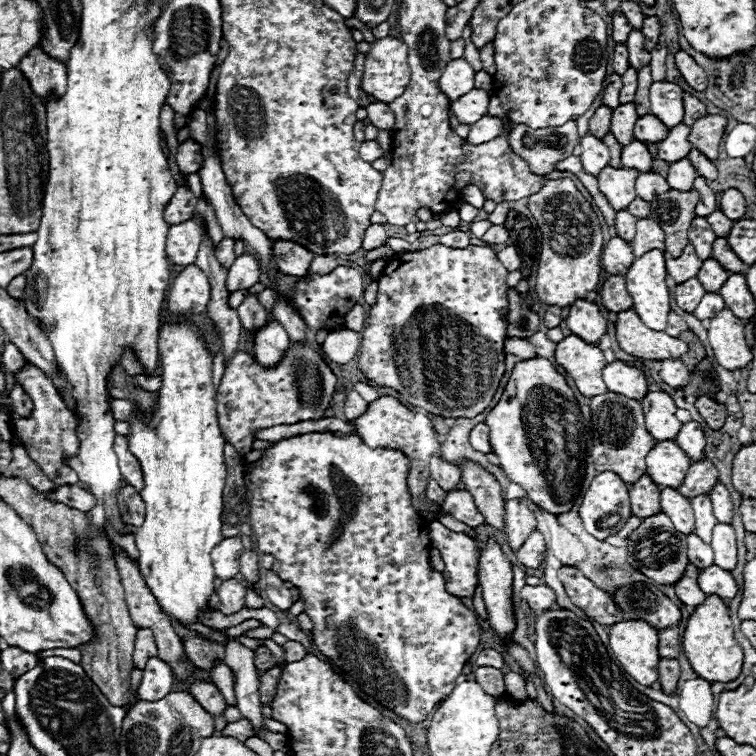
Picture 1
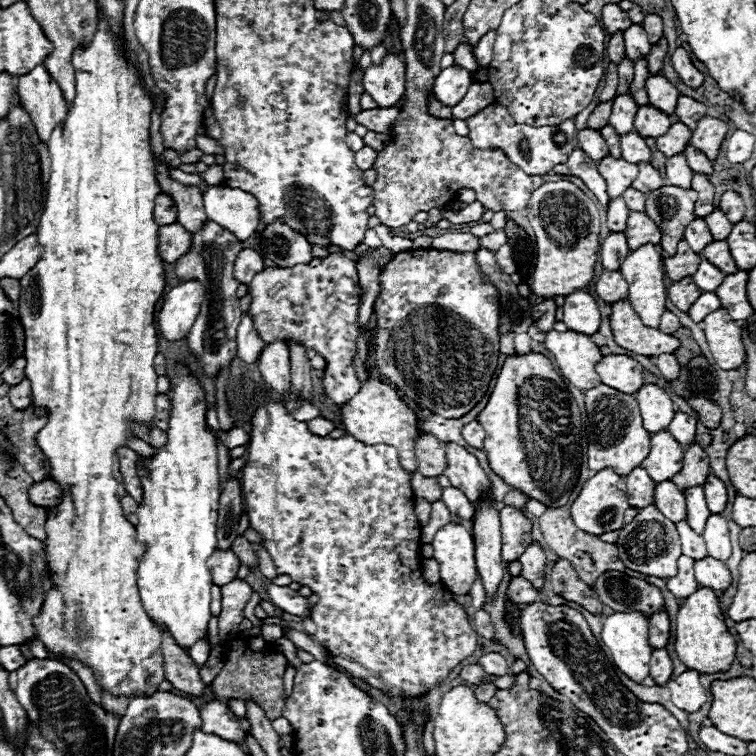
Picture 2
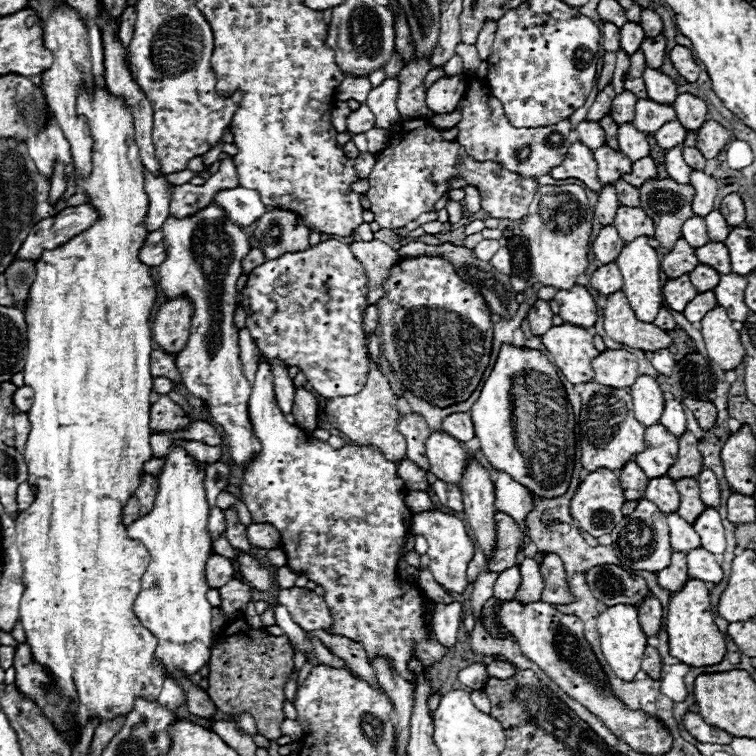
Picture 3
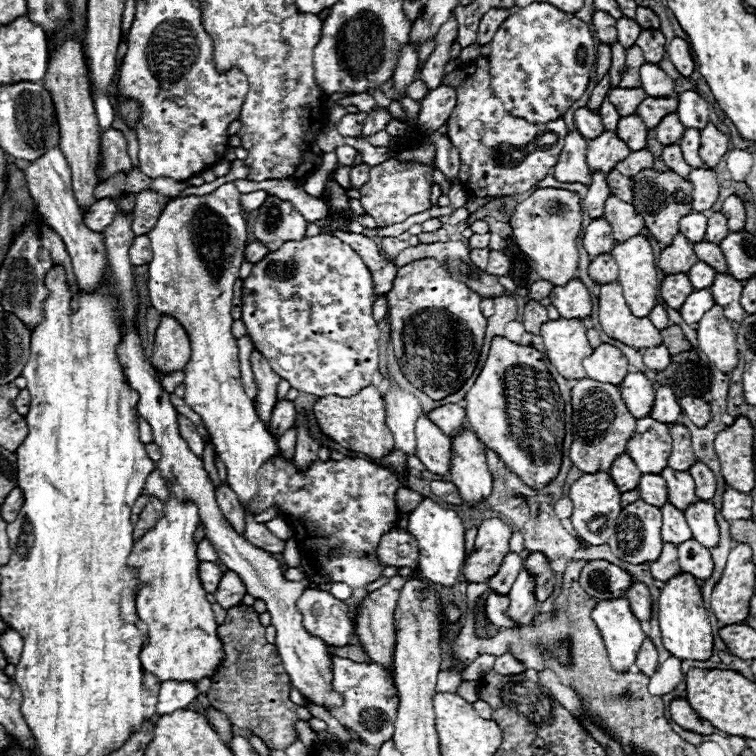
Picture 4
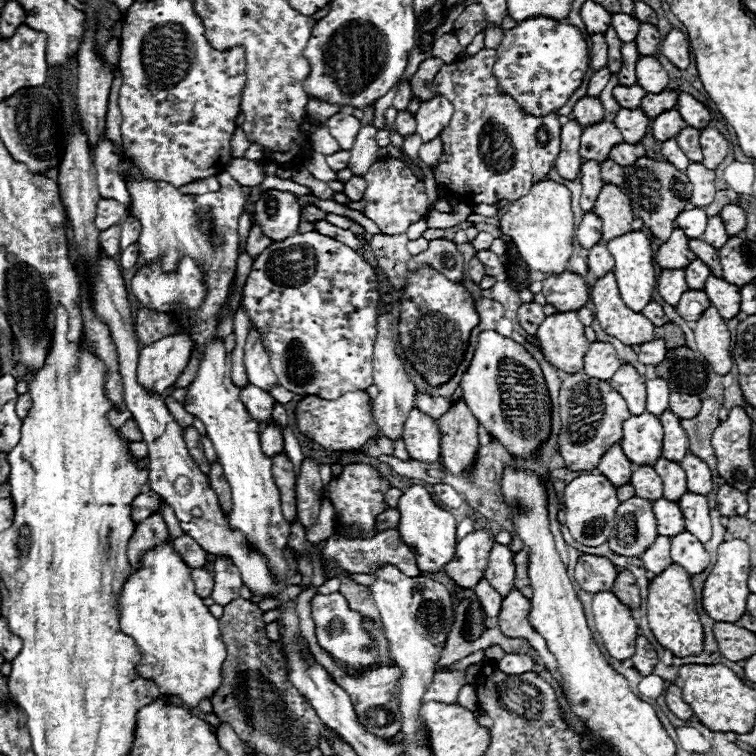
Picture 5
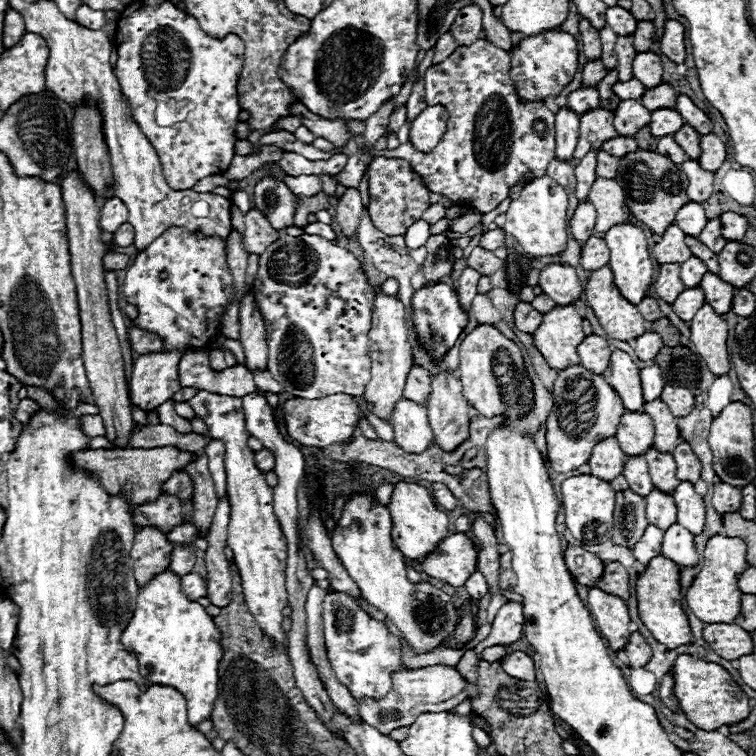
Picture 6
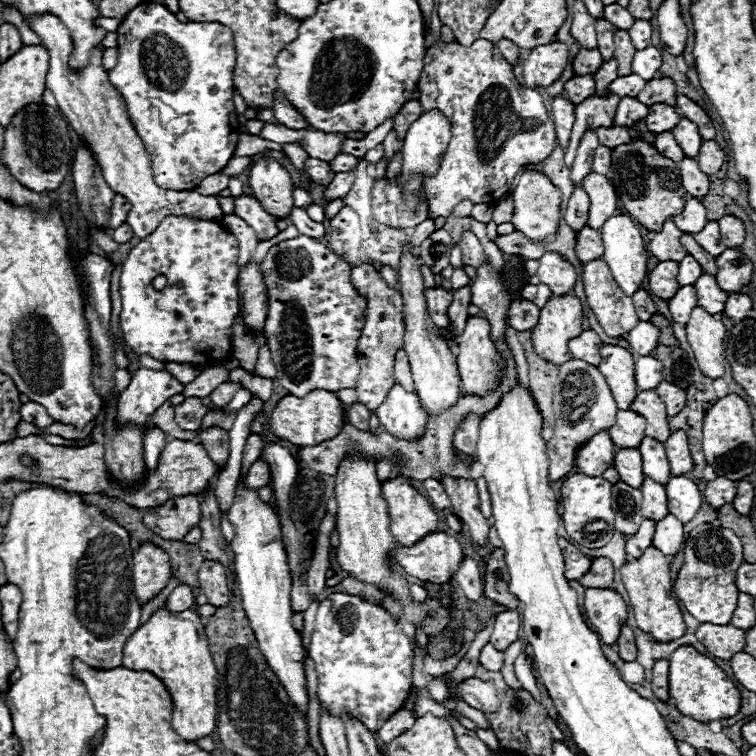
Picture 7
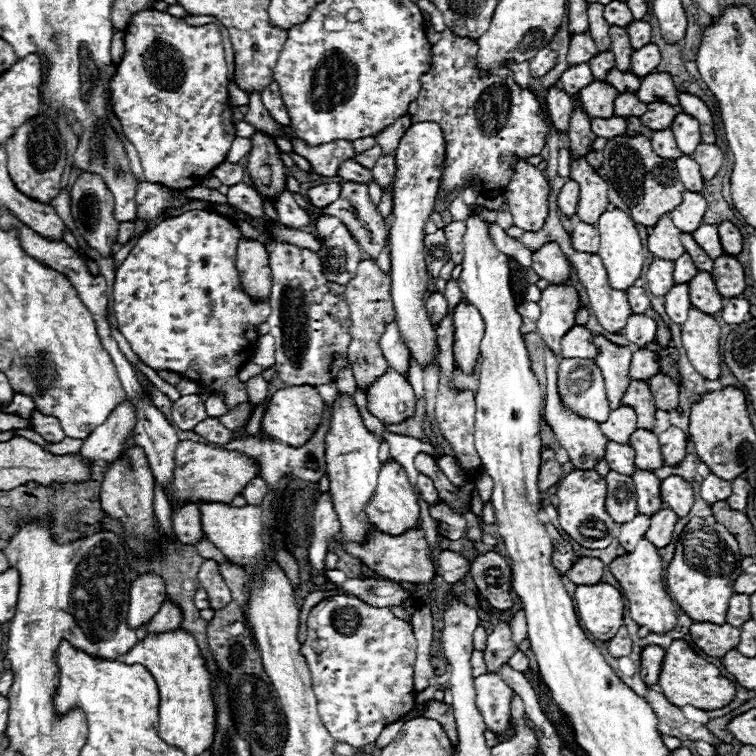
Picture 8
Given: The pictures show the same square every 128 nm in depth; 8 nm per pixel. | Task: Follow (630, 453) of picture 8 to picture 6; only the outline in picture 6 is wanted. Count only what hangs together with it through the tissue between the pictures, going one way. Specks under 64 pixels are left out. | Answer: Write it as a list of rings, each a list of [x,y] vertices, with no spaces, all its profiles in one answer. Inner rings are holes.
[[[628,456],[624,462],[624,470],[622,474],[628,480],[630,490],[634,490],[640,496],[648,496],[654,488],[650,474],[648,474],[648,464],[644,456]]]

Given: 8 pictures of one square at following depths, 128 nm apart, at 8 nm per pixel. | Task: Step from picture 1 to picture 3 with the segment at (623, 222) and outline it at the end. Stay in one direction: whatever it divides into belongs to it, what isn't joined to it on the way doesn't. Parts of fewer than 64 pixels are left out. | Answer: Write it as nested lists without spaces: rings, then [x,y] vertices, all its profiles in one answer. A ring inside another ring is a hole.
[[[612,184],[602,186],[602,190],[598,192],[596,206],[594,206],[594,218],[602,226],[612,224],[614,222],[614,216],[616,216],[616,208],[618,208],[618,196],[616,196],[614,186]]]

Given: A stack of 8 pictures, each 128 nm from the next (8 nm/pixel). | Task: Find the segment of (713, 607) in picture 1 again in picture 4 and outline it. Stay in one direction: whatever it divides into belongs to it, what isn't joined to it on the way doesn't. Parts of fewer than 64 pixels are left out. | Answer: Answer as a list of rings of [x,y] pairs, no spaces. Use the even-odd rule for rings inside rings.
[[[678,574],[660,588],[656,602],[656,616],[660,624],[664,648],[680,660],[708,660],[712,656],[712,628],[702,602],[698,580],[692,574]]]

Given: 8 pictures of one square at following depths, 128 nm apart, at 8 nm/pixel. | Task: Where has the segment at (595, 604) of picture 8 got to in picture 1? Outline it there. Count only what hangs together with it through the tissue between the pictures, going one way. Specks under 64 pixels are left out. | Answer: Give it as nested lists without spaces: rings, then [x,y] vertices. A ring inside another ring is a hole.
[[[622,620],[610,626],[608,646],[636,682],[652,686],[658,680],[658,632],[644,620]]]

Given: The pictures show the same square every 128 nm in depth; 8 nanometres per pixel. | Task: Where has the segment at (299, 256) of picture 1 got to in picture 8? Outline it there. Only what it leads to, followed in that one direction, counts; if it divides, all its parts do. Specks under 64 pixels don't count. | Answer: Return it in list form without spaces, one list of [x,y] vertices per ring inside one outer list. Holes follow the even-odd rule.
[[[254,132],[246,170],[256,190],[270,202],[286,188],[286,168],[280,160],[280,150],[266,132]]]

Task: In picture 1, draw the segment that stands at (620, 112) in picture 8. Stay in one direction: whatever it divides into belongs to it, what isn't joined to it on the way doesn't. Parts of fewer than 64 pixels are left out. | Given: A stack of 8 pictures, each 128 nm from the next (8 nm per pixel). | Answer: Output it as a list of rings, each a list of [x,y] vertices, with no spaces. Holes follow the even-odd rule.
[[[632,140],[622,148],[622,166],[636,168],[638,172],[652,170],[652,154],[648,152],[646,144],[640,140]]]

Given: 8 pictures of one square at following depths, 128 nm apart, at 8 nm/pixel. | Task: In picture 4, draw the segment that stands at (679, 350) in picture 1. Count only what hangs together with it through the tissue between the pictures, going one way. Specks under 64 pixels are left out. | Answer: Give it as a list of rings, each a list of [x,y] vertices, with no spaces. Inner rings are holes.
[[[618,282],[600,286],[598,318],[602,330],[626,346],[640,350],[662,344],[660,330],[650,322],[650,318],[636,318],[630,314]]]

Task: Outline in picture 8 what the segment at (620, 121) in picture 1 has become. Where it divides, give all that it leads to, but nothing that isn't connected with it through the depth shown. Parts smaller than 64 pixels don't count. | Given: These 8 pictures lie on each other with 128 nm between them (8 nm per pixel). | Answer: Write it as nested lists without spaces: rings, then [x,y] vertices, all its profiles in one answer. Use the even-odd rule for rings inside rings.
[[[612,68],[606,76],[606,82],[612,84],[618,92],[636,92],[640,88],[640,78],[632,72],[620,72],[618,68]]]

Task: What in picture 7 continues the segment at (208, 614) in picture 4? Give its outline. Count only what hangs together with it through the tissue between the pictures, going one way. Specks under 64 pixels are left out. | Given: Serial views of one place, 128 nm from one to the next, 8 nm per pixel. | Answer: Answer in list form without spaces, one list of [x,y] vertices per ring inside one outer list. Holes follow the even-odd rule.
[[[160,608],[144,626],[140,626],[124,646],[124,666],[132,670],[148,670],[164,682],[172,696],[172,730],[188,742],[198,742],[210,736],[216,728],[216,666],[210,654],[210,644],[200,616],[190,608],[170,614]]]

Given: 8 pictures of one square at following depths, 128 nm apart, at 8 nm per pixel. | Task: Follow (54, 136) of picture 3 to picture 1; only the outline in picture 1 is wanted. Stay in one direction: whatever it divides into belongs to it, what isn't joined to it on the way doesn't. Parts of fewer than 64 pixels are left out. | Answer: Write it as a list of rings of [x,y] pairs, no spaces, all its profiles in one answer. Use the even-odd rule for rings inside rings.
[[[36,46],[26,58],[20,62],[20,72],[24,72],[30,82],[32,92],[46,104],[50,94],[58,100],[66,92],[66,68],[64,64],[48,58],[40,46]]]

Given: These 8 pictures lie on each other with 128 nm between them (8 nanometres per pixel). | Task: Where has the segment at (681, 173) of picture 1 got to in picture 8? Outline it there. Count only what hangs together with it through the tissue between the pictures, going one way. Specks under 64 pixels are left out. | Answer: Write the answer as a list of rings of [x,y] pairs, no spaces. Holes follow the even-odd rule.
[[[666,128],[666,130],[654,130],[650,142],[652,142],[652,150],[654,150],[658,156],[662,156],[662,158],[672,158],[672,160],[676,160],[676,158],[682,156],[682,152],[678,150],[676,140],[674,140],[674,134],[672,134],[670,128]]]

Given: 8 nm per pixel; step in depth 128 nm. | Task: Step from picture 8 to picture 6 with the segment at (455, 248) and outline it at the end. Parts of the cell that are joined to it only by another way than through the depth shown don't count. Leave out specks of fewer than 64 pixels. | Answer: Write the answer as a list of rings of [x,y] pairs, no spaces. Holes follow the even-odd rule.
[[[476,246],[476,248],[472,250],[472,254],[468,256],[468,266],[470,266],[470,268],[476,268],[476,272],[480,272],[480,274],[492,276],[496,270],[502,268],[502,260],[496,258],[490,250]]]

